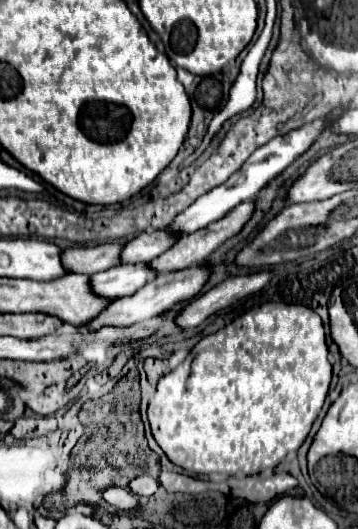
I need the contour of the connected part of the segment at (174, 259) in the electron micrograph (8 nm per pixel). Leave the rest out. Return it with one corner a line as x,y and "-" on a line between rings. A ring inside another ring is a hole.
243,202
239,206
233,208
233,212
229,216
225,216
223,220
217,220
215,224
209,224
207,228
199,230
199,232
193,232
191,236
183,236
179,238
167,252
163,252
161,256
157,256
155,260
151,260
147,266
151,270
155,270
157,274
165,274
165,272
177,272
177,270
185,270
185,268
191,268
191,266
197,266
201,264
203,260
207,260
227,238
239,234
239,230
247,224
247,220
251,218
253,214
253,202

